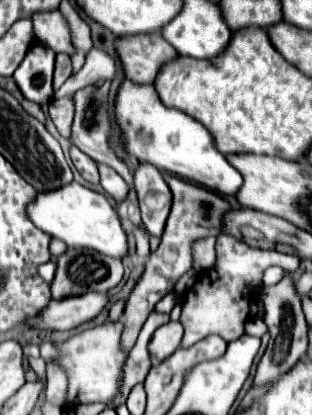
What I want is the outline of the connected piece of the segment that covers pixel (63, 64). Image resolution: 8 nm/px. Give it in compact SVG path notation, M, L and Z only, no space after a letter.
M64 53L56 55L56 69L54 69L54 91L60 89L60 85L72 75L72 63L70 57Z

